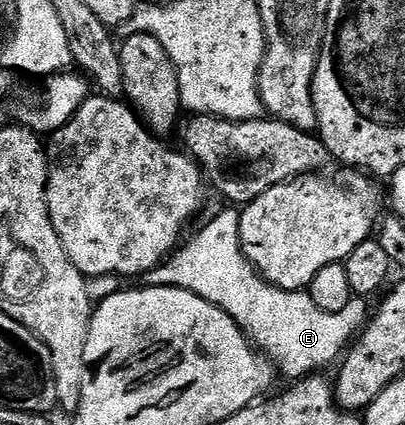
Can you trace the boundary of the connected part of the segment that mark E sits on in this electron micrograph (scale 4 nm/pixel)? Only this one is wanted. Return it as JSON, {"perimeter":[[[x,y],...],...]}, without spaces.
{"perimeter":[[[224,207],[212,222],[200,228],[200,233],[192,241],[184,240],[163,264],[143,274],[142,284],[153,289],[157,287],[184,289],[193,295],[201,295],[201,299],[221,307],[221,311],[229,314],[243,328],[255,348],[265,354],[267,360],[282,376],[284,373],[285,376],[291,377],[290,379],[302,379],[308,375],[318,374],[326,365],[334,366],[344,356],[345,350],[352,344],[356,334],[366,326],[369,320],[368,302],[364,298],[352,296],[349,307],[345,307],[345,311],[330,313],[321,311],[321,307],[313,303],[310,292],[279,289],[269,284],[243,253],[239,238],[239,214],[238,208]]]}

